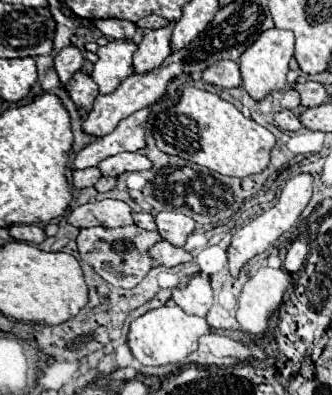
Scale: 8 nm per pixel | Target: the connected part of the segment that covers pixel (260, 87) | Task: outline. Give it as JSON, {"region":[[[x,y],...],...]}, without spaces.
{"region":[[[271,28],[263,32],[243,54],[239,60],[241,66],[241,78],[243,88],[249,92],[253,100],[263,100],[267,94],[275,90],[285,90],[287,86],[287,72],[289,72],[289,60],[293,58],[293,32]]]}

